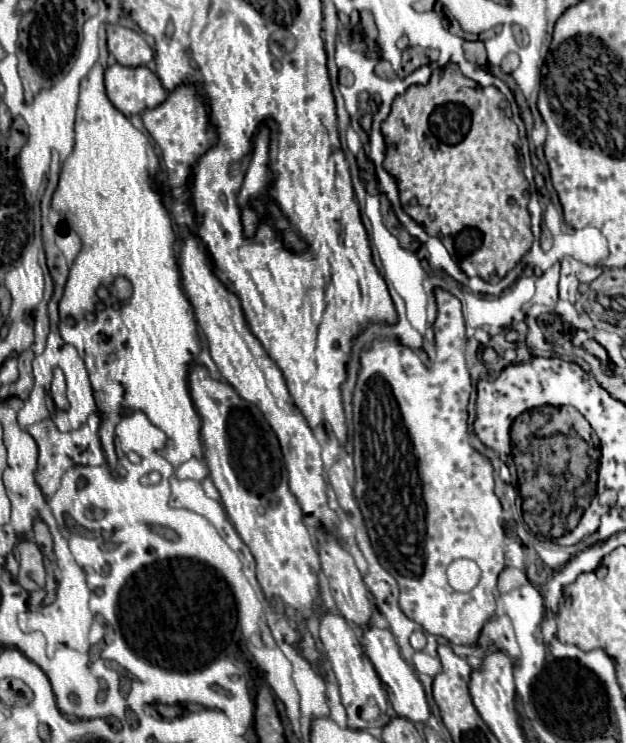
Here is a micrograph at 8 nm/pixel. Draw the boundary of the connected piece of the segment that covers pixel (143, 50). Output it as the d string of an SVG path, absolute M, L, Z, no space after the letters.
M107 25L107 47L117 63L125 67L141 67L153 59L153 51L141 33L121 25Z

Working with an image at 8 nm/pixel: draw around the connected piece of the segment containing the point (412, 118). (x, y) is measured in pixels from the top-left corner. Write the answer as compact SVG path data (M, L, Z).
M447 65L445 69L435 69L429 83L427 85L413 85L405 91L405 95L397 97L391 105L391 113L389 117L381 123L381 133L383 133L383 139L385 139L385 161L383 161L383 167L389 175L395 177L397 181L397 189L399 189L399 197L401 197L401 205L403 205L403 211L417 223L421 225L429 235L435 235L437 239L443 241L445 249L449 251L451 259L459 265L459 269L473 277L481 277L483 281L499 281L503 279L519 261L521 257L529 251L531 243L533 243L533 233L531 233L531 227L529 227L529 211L527 211L527 201L529 201L529 183L523 175L523 159L519 155L519 137L517 137L517 125L511 121L511 111L509 107L505 111L499 109L499 103L503 101L505 97L501 95L499 89L491 87L491 89L485 89L485 87L479 87L475 81L467 79L461 75L461 71L455 67L455 65Z

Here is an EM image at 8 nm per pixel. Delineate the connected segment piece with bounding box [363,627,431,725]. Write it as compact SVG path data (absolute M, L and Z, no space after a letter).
M371 627L371 629L367 629L363 633L363 643L365 643L367 657L371 659L371 663L375 665L375 669L377 669L381 681L383 681L383 689L387 691L389 703L395 709L395 713L399 717L409 719L415 725L425 725L429 721L429 717L431 717L431 711L429 711L429 705L427 705L427 699L425 699L423 685L417 679L417 675L411 669L411 665L403 661L401 653L399 653L399 647L395 643L395 637L387 629L375 629L375 627Z

